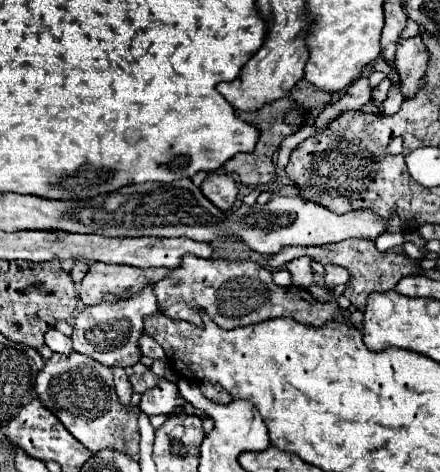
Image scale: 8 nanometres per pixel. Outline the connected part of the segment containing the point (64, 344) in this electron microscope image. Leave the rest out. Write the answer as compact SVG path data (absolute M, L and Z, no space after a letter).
M52 328L46 334L46 346L52 348L52 352L60 352L60 354L70 354L72 352L72 340L68 336L64 336L62 332L58 332L56 328Z

